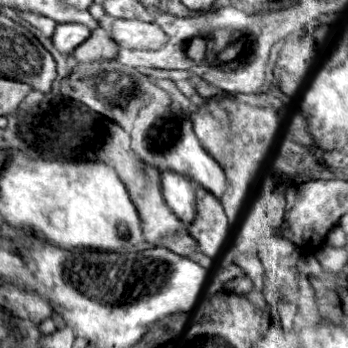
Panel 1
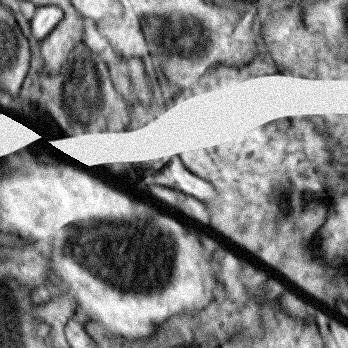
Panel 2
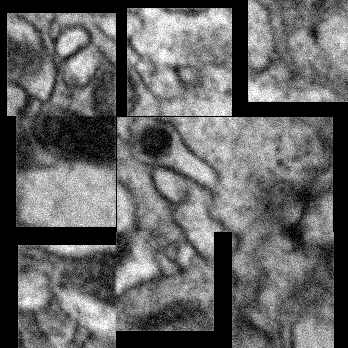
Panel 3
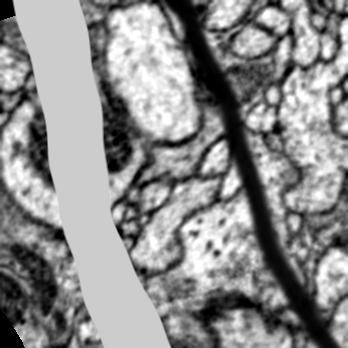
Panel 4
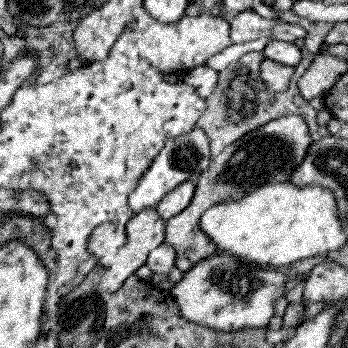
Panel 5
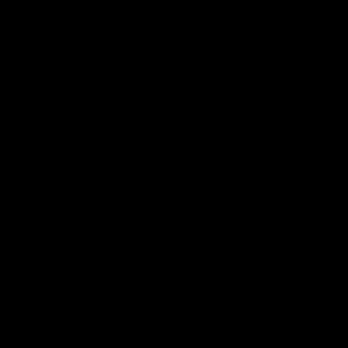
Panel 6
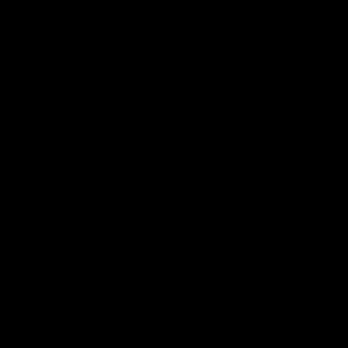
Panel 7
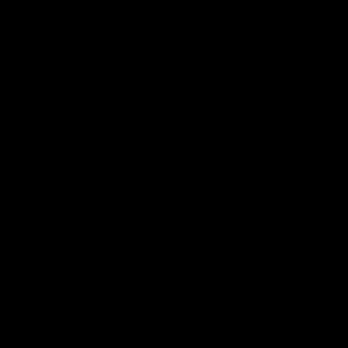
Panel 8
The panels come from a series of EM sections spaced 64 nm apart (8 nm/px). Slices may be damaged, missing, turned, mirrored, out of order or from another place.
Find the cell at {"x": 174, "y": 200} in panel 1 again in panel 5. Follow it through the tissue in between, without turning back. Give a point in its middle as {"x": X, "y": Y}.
{"x": 173, "y": 204}

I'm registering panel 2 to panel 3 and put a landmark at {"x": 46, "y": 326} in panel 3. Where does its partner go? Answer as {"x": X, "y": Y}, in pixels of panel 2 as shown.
{"x": 47, "y": 293}

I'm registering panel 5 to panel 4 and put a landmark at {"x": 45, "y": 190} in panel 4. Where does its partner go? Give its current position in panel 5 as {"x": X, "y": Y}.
{"x": 212, "y": 298}

